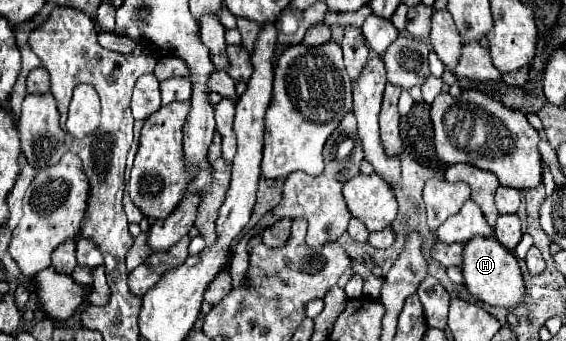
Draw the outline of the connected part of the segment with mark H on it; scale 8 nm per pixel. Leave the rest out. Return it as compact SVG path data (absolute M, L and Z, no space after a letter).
M475 237L465 243L463 277L469 293L487 305L515 309L517 305L525 303L525 281L519 269L519 261L495 237Z

